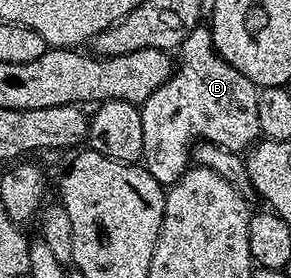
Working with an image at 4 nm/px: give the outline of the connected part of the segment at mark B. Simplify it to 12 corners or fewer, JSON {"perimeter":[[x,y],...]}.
{"perimeter":[[197,25],[140,106],[142,168],[162,186],[195,142],[261,136],[260,89]]}

